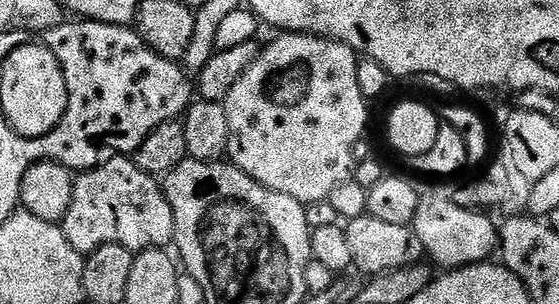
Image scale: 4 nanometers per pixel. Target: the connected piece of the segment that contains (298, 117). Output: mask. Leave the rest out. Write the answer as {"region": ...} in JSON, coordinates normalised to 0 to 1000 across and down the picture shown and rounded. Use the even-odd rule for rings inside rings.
{"region":[[[501,105],[494,135],[472,145],[463,168],[463,191],[417,273],[404,332],[397,336],[403,352],[403,378],[410,378],[410,470],[406,474],[406,516],[411,539],[445,576],[460,602],[467,602],[476,622],[487,622],[497,635],[517,641],[524,655],[544,668],[555,661],[583,664],[590,651],[596,615],[630,592],[631,559],[639,533],[635,526],[635,474],[651,461],[649,434],[657,424],[657,345],[658,322],[646,313],[646,273],[639,273],[639,220],[644,191],[635,164],[626,161],[608,135],[589,135],[581,122],[558,122],[546,109]]]}

